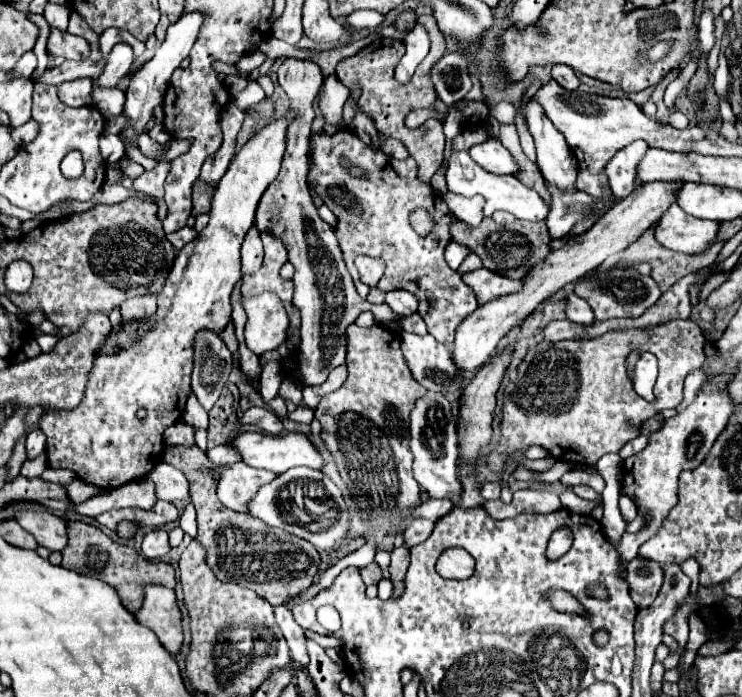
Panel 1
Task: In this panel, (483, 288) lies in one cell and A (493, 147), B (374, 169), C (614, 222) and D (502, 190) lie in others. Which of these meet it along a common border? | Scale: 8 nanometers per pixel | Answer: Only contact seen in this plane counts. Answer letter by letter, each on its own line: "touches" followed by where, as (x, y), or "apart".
A: apart
B: touches (470, 288)
C: touches (501, 295)
D: apart

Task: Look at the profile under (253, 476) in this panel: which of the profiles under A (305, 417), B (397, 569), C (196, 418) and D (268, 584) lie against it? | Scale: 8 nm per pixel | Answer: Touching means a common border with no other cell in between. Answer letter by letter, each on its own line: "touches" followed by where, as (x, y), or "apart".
A: apart
B: apart
C: apart
D: touches (217, 491)

